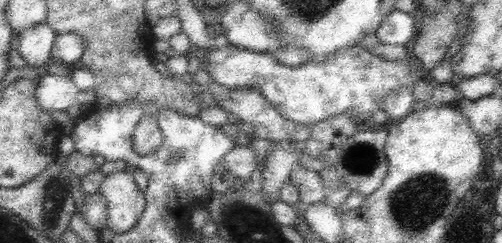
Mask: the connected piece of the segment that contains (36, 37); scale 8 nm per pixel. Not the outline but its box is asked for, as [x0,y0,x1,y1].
[18,22,56,71]

